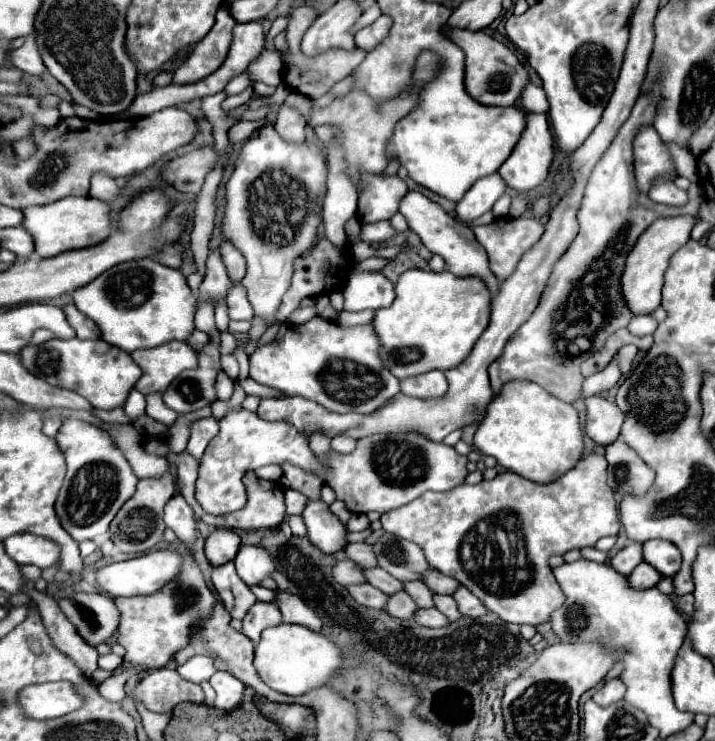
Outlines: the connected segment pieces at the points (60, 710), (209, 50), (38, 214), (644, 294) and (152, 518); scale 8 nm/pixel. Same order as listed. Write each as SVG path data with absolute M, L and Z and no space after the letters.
M67 681L27 685L25 689L19 691L19 697L23 715L41 721L61 717L83 705L83 699L75 693L71 683Z
M221 7L217 11L213 29L195 45L187 61L181 63L179 69L173 73L173 83L193 83L217 71L229 53L233 25L235 19L225 7Z
M65 197L47 205L23 207L21 213L23 213L21 227L33 237L35 253L39 257L55 257L61 251L97 245L113 233L107 203L93 197Z
M671 217L671 219L657 219L653 225L649 225L641 239L633 245L631 253L625 259L625 271L621 273L621 293L627 303L627 307L635 315L653 313L661 303L661 287L663 287L663 275L667 271L671 255L689 241L689 233L693 229L693 217Z
M171 473L159 477L159 479L141 479L137 485L135 495L119 509L117 517L111 521L111 541L123 551L123 553L145 553L149 551L157 541L163 539L165 523L163 523L163 507L165 503L175 495L175 483Z

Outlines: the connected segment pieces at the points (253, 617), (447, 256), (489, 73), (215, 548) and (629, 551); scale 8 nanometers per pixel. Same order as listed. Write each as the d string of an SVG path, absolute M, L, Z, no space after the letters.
M255 603L243 619L243 635L247 635L253 643L259 643L263 629L277 627L281 623L281 613L275 603Z
M417 191L405 195L405 201L401 203L399 211L405 215L405 219L409 223L409 229L415 231L421 237L423 245L431 253L437 253L437 255L441 255L445 259L447 271L451 271L457 277L479 277L487 285L491 297L497 295L499 279L489 269L489 261L487 261L487 253L483 245L475 239L473 231L465 223L449 217L437 203L433 203L431 199L427 199L425 195L421 195Z
M443 27L441 33L465 53L465 91L477 103L487 107L509 107L515 103L515 99L529 83L529 77L519 59L503 43L483 31Z
M217 529L205 539L205 555L213 567L221 567L237 557L241 539L231 529Z
M629 543L611 559L611 567L621 575L629 575L641 561L643 561L641 543Z

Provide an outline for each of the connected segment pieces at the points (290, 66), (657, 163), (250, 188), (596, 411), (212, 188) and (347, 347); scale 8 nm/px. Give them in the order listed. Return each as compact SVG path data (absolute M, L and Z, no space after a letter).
M301 5L297 9L291 9L289 11L289 27L285 31L287 33L287 51L285 53L279 51L279 57L283 63L283 83L287 83L289 91L301 93L301 95L313 97L313 99L325 95L331 89L331 85L345 79L365 59L365 51L359 47L355 47L353 51L333 47L333 49L327 49L327 51L313 55L313 57L305 55L301 51L301 37L303 37L303 31L307 31L315 19L317 19L317 9L311 5Z
M645 125L639 129L633 141L633 155L635 155L635 179L641 193L649 193L651 181L657 175L673 171L665 145L659 133L653 129L653 125Z
M265 125L257 137L245 143L227 181L227 207L221 229L247 259L243 285L255 317L263 319L267 327L277 323L275 313L291 283L293 257L299 257L299 253L305 253L317 241L325 179L327 165L319 147L285 143L273 125Z
M591 397L587 403L587 419L585 419L585 433L597 445L607 447L617 441L621 425L625 421L625 413L611 401Z
M221 161L215 165L215 169L209 173L205 179L205 185L197 197L197 207L195 207L195 221L193 221L193 231L191 231L191 251L197 261L197 271L203 275L205 273L205 261L209 255L209 239L211 231L215 227L215 193L223 178L223 166Z
M313 317L307 323L291 325L287 329L285 339L275 345L265 345L257 349L249 357L249 377L255 379L261 385L273 387L283 391L285 395L301 395L305 399L311 399L319 405L323 405L327 411L333 413L371 413L385 401L389 401L393 395L399 393L399 381L381 365L381 359L377 357L379 341L373 333L371 325L357 325L357 327L341 327L333 321L327 321L323 317Z

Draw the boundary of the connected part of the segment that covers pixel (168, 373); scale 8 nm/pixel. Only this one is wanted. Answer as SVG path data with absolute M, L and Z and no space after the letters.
M169 341L159 347L139 349L133 351L131 357L143 371L143 377L135 385L135 389L143 395L165 391L181 371L197 367L197 353L183 341Z

